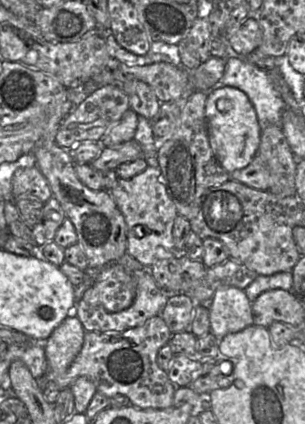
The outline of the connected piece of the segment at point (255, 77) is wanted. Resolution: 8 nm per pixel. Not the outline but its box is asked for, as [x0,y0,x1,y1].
[220,53,286,130]

